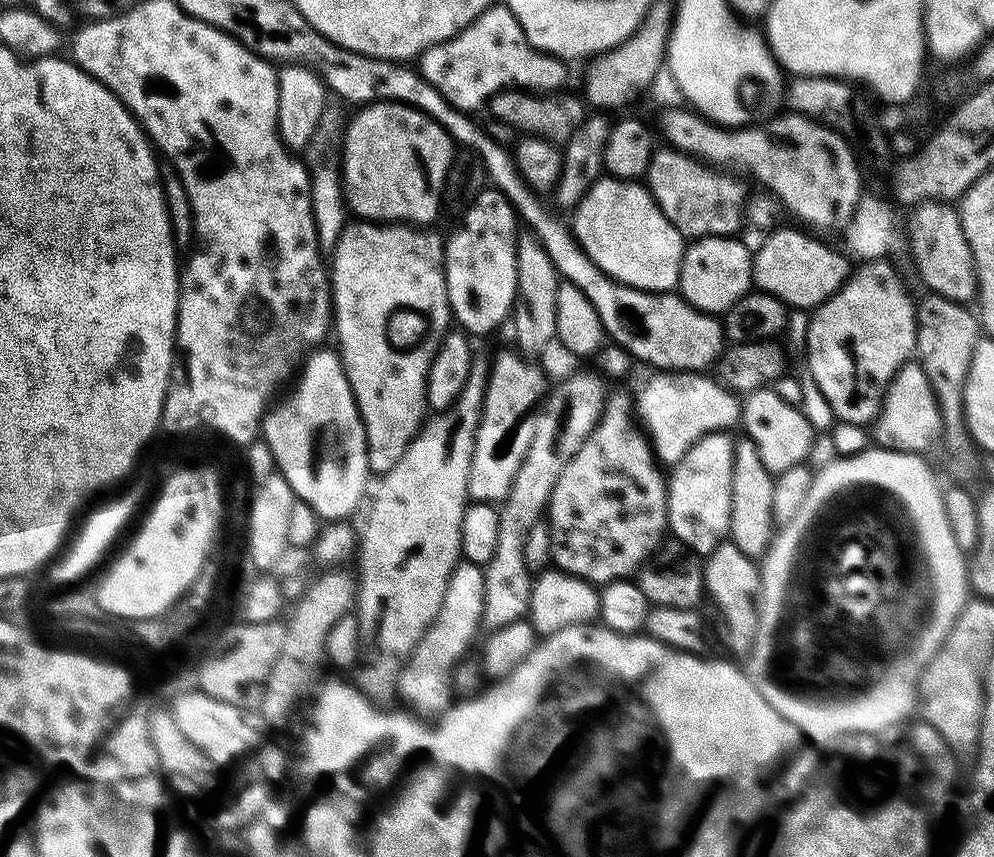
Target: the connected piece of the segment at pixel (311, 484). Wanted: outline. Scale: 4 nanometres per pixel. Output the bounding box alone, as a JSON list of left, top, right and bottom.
[262,351,370,522]

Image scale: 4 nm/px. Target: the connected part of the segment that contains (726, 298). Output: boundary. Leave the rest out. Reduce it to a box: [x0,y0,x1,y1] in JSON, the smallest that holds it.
[678,236,752,314]

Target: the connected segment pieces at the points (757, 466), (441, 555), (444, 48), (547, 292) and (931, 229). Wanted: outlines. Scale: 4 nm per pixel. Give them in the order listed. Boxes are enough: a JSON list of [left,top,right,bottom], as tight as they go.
[[730,438,774,558],[354,355,490,706],[418,3,569,114],[510,230,562,353],[908,200,977,306]]

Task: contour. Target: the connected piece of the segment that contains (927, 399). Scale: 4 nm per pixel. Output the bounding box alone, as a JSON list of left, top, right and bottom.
[870,362,944,454]

